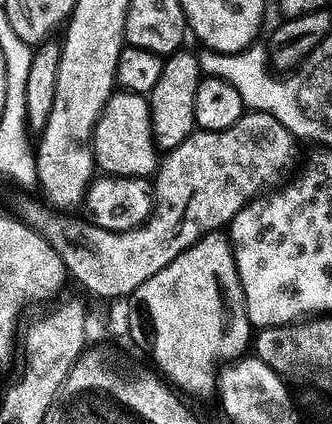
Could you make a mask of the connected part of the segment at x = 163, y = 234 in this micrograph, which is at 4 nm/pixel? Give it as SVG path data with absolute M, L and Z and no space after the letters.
M244 114L242 121L228 131L196 130L162 160L153 179L155 212L151 220L136 231L107 235L105 245L129 251L139 267L165 269L165 265L173 265L181 253L206 235L230 228L237 213L253 200L278 188L299 159L298 146L289 129L271 115Z

